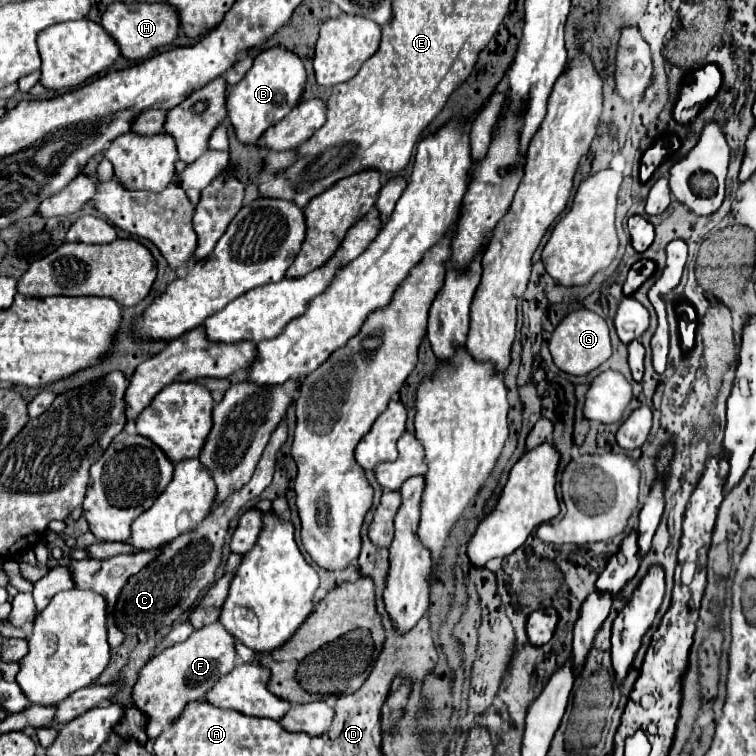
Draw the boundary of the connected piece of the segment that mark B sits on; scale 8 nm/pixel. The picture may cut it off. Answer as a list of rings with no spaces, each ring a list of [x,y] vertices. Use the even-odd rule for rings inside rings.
[[[281,46],[263,50],[255,58],[247,76],[239,84],[231,86],[227,94],[227,116],[235,128],[237,140],[259,148],[259,138],[265,134],[265,130],[281,122],[299,104],[305,80],[305,66],[297,54]]]

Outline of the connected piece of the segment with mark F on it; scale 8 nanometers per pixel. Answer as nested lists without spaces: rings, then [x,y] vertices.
[[[219,622],[203,626],[195,630],[185,642],[173,644],[155,654],[143,666],[143,670],[139,672],[139,680],[133,686],[135,706],[149,716],[147,736],[155,740],[163,728],[179,718],[189,702],[201,700],[221,676],[231,672],[231,668],[235,666],[235,656],[235,638]]]

